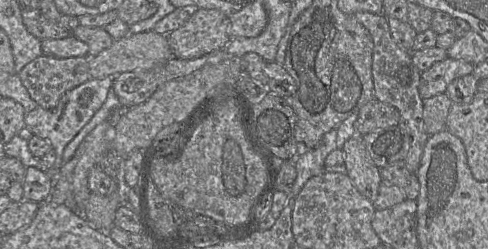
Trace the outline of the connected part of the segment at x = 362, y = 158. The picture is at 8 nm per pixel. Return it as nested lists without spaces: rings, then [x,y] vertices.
[[[355,135],[342,148],[346,174],[361,195],[374,202],[381,185],[380,169],[372,162],[362,141],[363,135]]]

